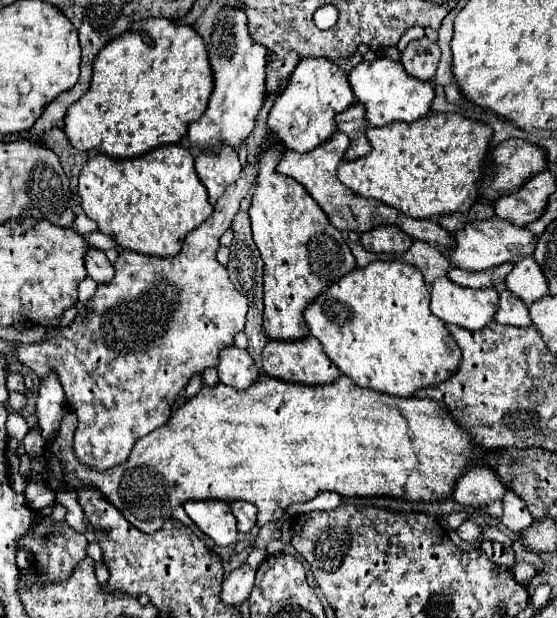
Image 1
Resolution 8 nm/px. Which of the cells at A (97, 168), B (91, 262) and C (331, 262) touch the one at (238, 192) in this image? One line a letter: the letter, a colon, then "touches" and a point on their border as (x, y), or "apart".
A: touches (181, 246)
B: touches (112, 277)
C: touches (257, 172)

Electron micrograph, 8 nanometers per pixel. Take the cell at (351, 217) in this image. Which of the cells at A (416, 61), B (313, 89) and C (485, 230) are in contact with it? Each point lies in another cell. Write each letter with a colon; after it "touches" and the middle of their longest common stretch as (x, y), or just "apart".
A: apart
B: touches (313, 148)
C: touches (450, 245)

